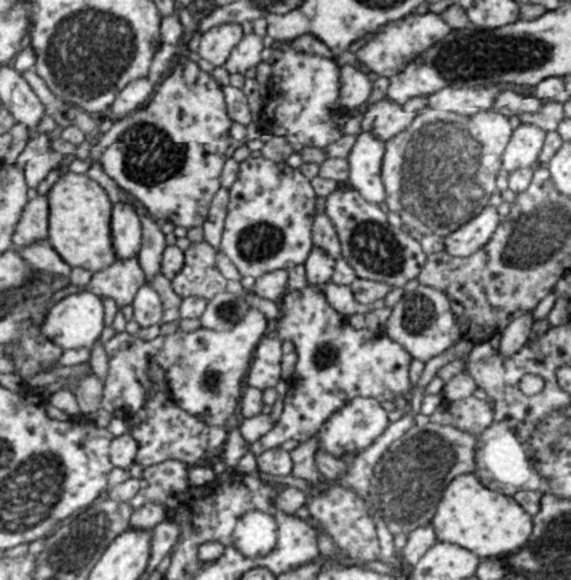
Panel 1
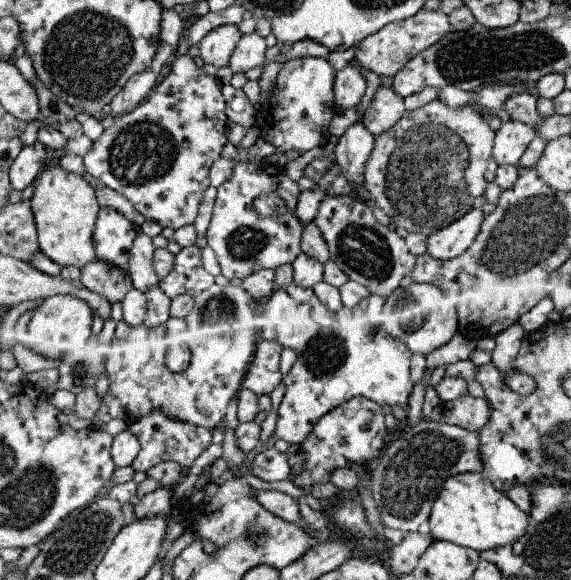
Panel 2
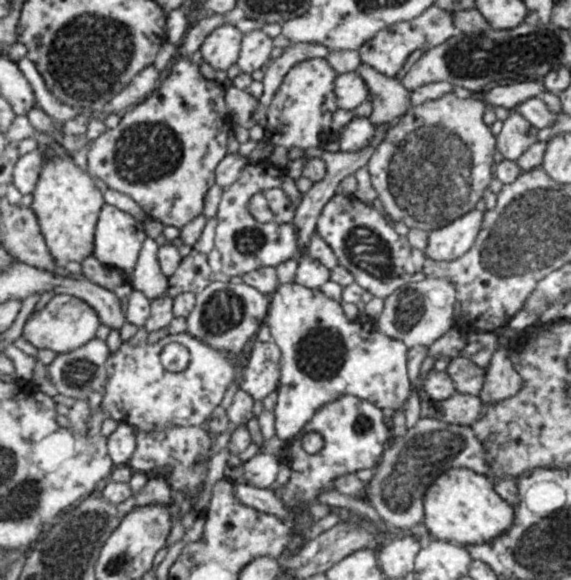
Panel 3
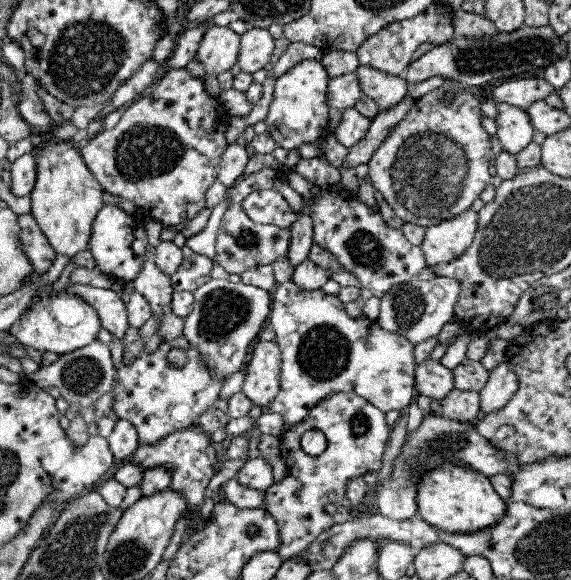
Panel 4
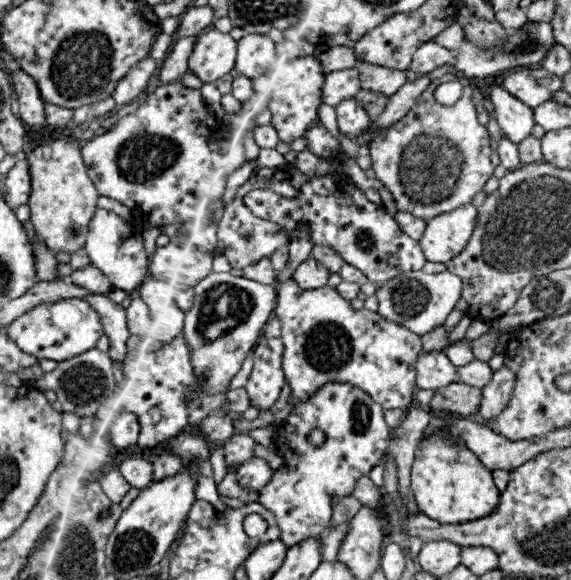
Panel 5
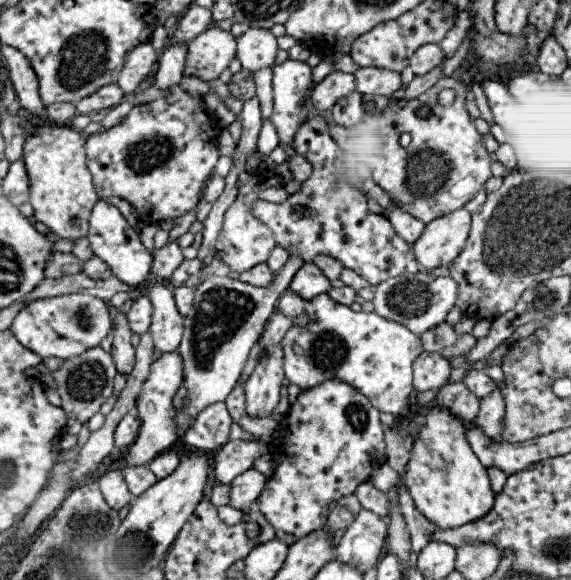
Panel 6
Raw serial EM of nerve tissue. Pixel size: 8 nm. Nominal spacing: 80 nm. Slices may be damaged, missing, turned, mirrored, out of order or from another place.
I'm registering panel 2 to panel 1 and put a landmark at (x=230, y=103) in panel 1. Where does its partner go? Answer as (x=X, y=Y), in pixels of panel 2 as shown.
(x=231, y=102)

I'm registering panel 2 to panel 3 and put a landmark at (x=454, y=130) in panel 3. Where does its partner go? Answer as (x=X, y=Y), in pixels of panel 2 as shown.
(x=449, y=130)

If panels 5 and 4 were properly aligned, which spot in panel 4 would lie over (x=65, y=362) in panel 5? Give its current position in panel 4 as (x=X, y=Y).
(x=67, y=357)

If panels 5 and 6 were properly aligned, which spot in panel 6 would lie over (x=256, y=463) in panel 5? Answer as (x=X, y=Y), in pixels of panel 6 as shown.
(x=254, y=468)

